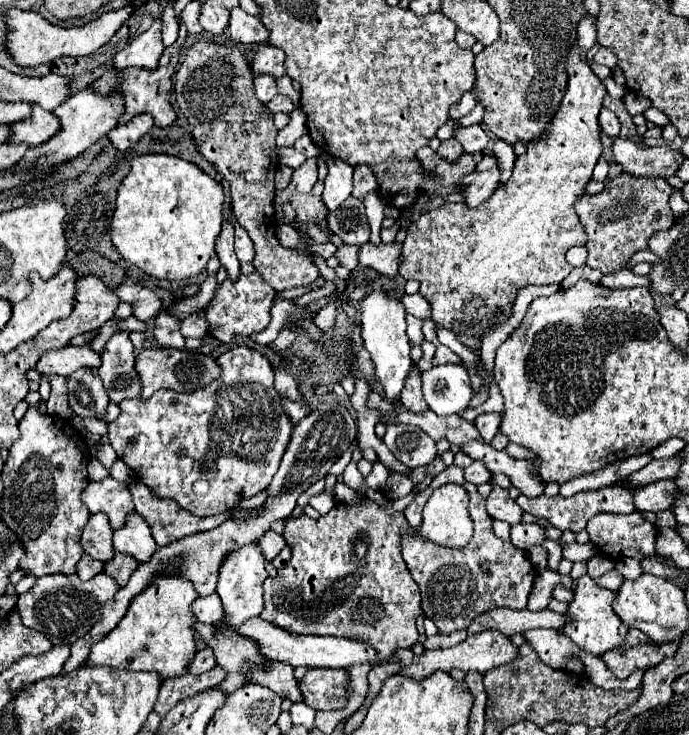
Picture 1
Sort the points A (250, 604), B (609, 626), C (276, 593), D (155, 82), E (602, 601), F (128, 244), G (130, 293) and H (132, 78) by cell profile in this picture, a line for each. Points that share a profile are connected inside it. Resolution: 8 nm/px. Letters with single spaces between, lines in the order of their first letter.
A
B E
C
D H
F
G

